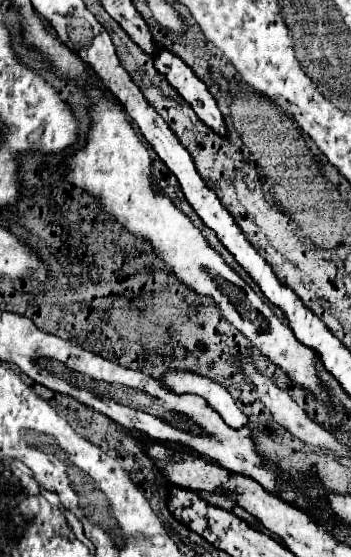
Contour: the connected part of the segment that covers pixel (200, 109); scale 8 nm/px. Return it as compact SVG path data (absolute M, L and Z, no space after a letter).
M165 49L155 55L155 65L157 71L163 73L165 79L171 83L171 87L175 87L177 93L191 105L197 117L217 135L227 137L227 127L217 107L217 101L207 91L207 85L199 77L195 77L191 67L187 67L179 57Z

